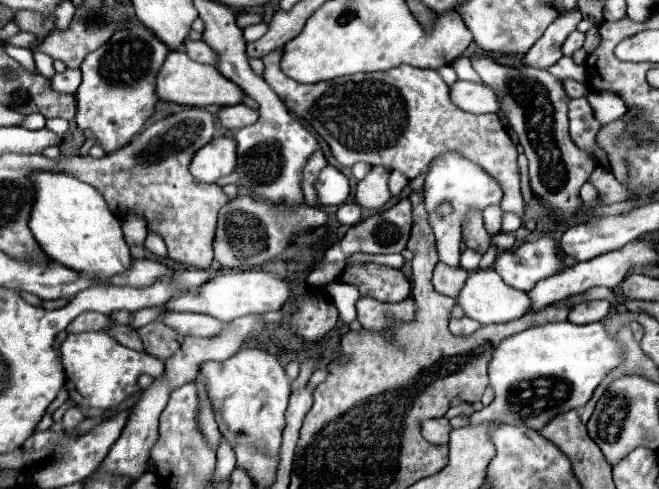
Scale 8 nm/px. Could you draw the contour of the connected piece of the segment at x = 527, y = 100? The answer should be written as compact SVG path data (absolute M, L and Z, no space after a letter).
M481 57L473 61L473 69L479 73L485 85L489 85L497 101L501 103L501 111L505 113L509 127L517 133L519 143L525 149L529 159L529 181L531 189L539 199L553 211L559 219L573 217L579 207L579 189L587 181L589 173L595 169L595 161L585 155L585 151L577 149L569 137L567 123L567 93L563 93L561 81L551 77L545 69L533 69L527 65L507 67L499 65L489 57Z

